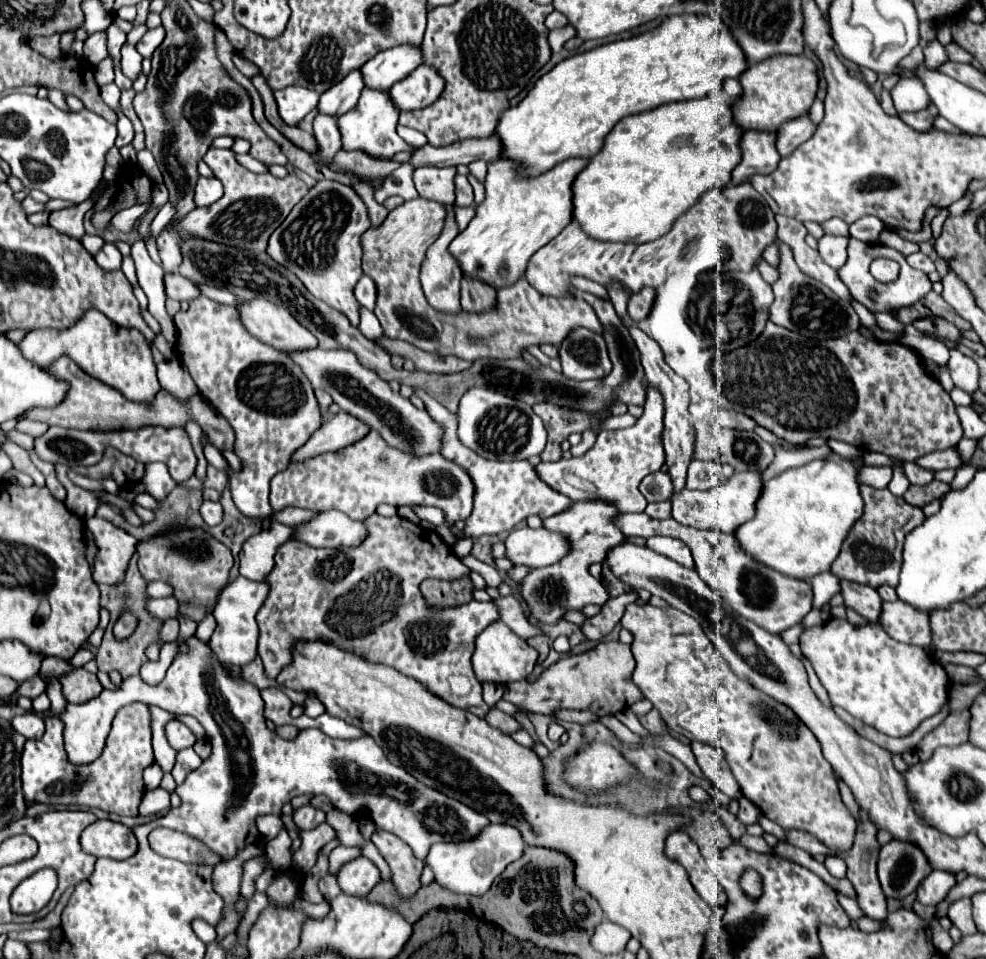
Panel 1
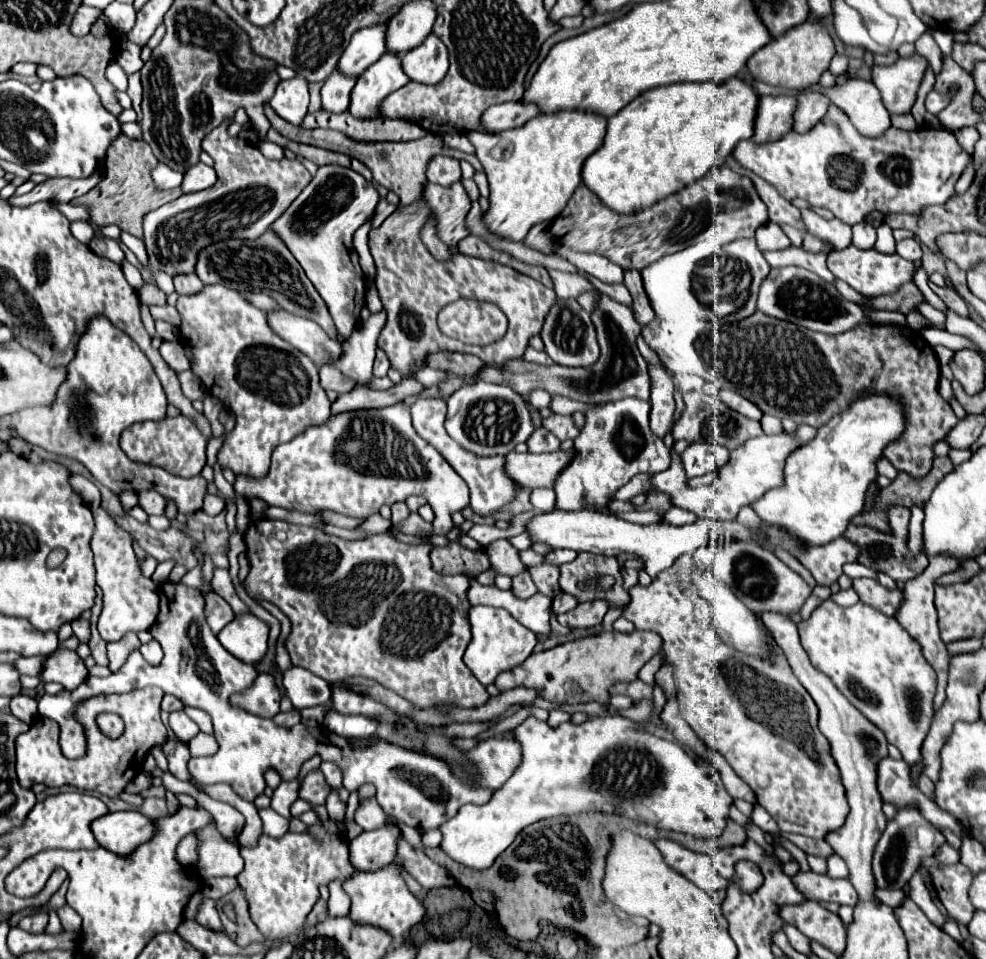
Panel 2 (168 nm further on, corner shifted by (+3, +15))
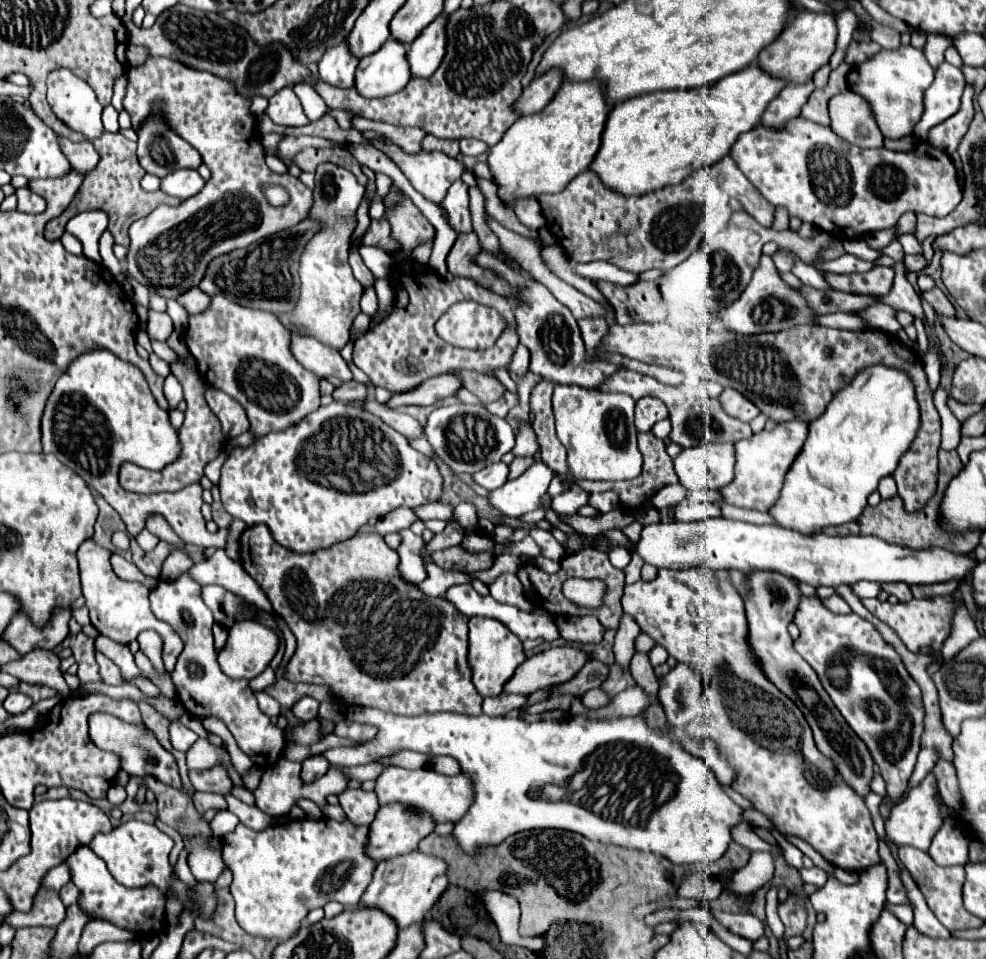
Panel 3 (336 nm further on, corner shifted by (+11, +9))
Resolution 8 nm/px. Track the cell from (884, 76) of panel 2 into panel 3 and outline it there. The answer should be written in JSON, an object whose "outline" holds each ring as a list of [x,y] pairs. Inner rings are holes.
{"outline":[[[907,45],[899,47],[897,51],[879,51],[873,59],[853,67],[853,71],[847,75],[847,81],[851,91],[863,95],[871,103],[883,137],[901,139],[911,135],[915,123],[921,119],[923,93],[933,83],[933,73],[935,71],[927,63],[923,51]]]}

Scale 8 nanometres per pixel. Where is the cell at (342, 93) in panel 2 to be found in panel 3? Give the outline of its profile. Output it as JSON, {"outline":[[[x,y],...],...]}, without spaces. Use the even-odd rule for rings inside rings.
{"outline":[[[341,43],[339,47],[325,51],[323,59],[319,61],[319,79],[333,87],[349,89],[353,87],[357,63],[359,61],[349,53],[347,43]]]}

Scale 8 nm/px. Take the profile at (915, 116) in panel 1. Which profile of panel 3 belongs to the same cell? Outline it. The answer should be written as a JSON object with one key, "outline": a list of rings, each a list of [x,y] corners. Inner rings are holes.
{"outline":[[[943,61],[935,69],[935,81],[925,91],[925,99],[923,99],[925,109],[923,109],[921,121],[913,131],[919,141],[927,139],[927,133],[931,127],[943,123],[945,119],[949,119],[959,111],[963,89],[965,89],[965,79],[961,69]]]}

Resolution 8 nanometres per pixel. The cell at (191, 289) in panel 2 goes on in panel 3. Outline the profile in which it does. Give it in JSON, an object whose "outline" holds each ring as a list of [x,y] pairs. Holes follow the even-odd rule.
{"outline":[[[191,287],[185,295],[177,295],[177,303],[183,305],[189,313],[201,313],[209,305],[209,295],[205,295],[199,287]]]}

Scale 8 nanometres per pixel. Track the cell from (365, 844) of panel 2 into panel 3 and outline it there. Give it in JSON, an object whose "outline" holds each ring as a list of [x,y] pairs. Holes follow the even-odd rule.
{"outline":[[[401,803],[383,805],[377,811],[375,821],[369,825],[369,839],[367,839],[365,853],[375,863],[381,863],[383,859],[391,859],[391,857],[397,857],[397,855],[411,853],[413,849],[417,849],[417,843],[433,831],[433,827],[435,827],[433,819],[427,813],[415,813],[415,811],[411,811],[409,807],[405,807]]]}

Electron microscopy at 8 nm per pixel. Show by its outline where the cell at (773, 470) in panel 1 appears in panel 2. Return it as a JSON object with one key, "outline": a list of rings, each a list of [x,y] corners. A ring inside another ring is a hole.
{"outline":[[[763,415],[761,427],[763,427],[763,433],[767,433],[767,435],[773,435],[773,433],[781,433],[783,431],[781,421],[777,417],[771,417],[771,415]]]}

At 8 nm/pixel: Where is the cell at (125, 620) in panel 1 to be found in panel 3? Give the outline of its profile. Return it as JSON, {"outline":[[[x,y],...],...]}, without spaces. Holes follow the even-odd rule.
{"outline":[[[93,537],[85,539],[85,543],[79,547],[77,551],[77,559],[79,559],[79,571],[81,571],[81,585],[83,585],[83,597],[87,599],[87,609],[89,609],[89,617],[93,627],[101,633],[107,635],[109,639],[117,641],[117,643],[131,643],[133,635],[139,635],[139,631],[145,629],[153,629],[161,635],[163,639],[163,661],[165,661],[165,669],[171,671],[175,667],[177,655],[183,649],[183,641],[179,639],[179,635],[167,625],[161,623],[149,609],[149,589],[137,581],[121,581],[113,567],[111,567],[111,551],[101,547],[99,543],[93,541]]]}

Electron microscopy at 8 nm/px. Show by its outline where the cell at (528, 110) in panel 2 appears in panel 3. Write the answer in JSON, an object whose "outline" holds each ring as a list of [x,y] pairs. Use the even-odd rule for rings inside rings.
{"outline":[[[549,71],[543,77],[533,79],[531,85],[523,89],[521,99],[513,105],[513,111],[517,111],[519,117],[539,113],[555,97],[559,85],[561,85],[561,71]]]}

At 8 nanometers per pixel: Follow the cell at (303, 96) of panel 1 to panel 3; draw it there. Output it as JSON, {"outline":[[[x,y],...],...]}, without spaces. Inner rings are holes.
{"outline":[[[291,87],[277,91],[269,99],[265,115],[273,123],[285,125],[285,127],[301,127],[301,125],[309,123],[309,117],[305,115],[305,111],[303,111],[303,107],[301,107],[301,103],[299,103],[299,99]]]}

